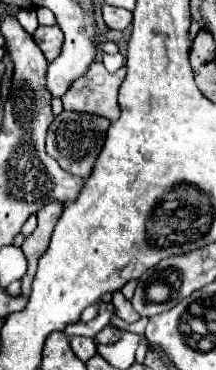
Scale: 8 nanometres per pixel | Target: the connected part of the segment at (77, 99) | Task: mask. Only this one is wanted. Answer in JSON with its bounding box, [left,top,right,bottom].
[61,60,125,122]

